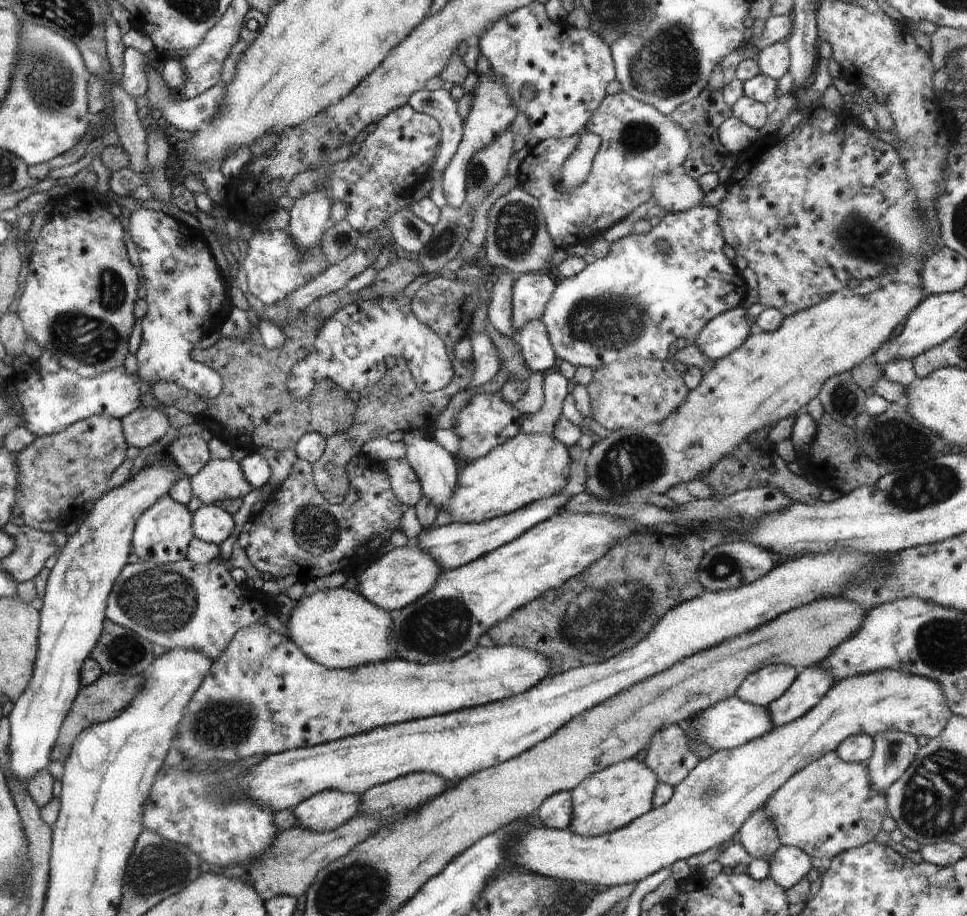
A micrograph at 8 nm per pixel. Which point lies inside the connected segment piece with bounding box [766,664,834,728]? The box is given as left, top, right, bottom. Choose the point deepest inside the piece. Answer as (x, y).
(812, 684)

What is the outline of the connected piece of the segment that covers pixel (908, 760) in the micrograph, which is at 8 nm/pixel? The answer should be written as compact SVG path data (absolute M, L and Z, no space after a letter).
M896 730L876 734L873 744L867 763L869 780L871 786L884 795L910 767L920 747L916 737Z

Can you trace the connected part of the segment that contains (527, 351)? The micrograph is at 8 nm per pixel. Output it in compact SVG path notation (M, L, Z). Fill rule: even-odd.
M541 320L527 323L516 332L515 340L520 345L522 357L526 359L526 367L532 373L547 374L553 369L557 355Z

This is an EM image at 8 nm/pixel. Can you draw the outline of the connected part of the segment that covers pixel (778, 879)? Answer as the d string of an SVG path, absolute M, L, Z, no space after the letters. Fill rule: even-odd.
M781 845L767 862L770 878L785 890L798 884L813 868L811 857L806 852L787 845Z

